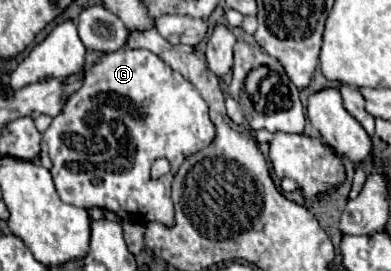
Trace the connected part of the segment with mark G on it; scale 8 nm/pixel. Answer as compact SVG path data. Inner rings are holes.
M121 48L101 56L91 66L85 74L83 86L69 96L61 114L43 133L43 142L53 162L51 174L63 202L79 208L105 208L117 214L117 218L135 224L159 222L163 226L173 226L175 212L171 202L171 180L181 162L193 152L207 148L215 136L217 130L209 118L209 106L187 78L171 70L149 50ZM157 158L167 158L171 172L155 180L151 178L151 164Z

